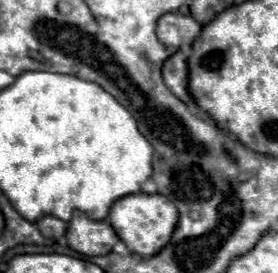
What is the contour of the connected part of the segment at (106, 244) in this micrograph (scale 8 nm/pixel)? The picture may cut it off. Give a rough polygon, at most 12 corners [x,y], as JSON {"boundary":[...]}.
{"boundary":[[76,211],[66,239],[76,253],[110,253],[118,235],[106,221]]}

